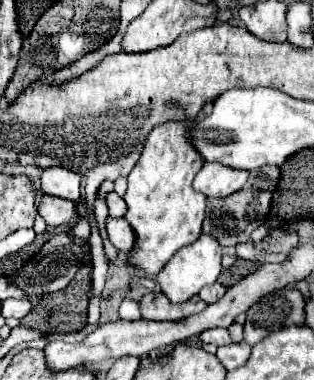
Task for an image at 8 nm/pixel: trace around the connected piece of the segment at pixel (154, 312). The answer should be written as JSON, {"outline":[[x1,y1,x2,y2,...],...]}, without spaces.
{"outline":[[162,290,148,292,140,300,142,318,148,318,148,320,178,320,178,318,186,318,190,314,202,312,206,306,208,304,200,296,192,296,190,300,182,302,182,304,172,304,166,298,166,294,162,294]]}

